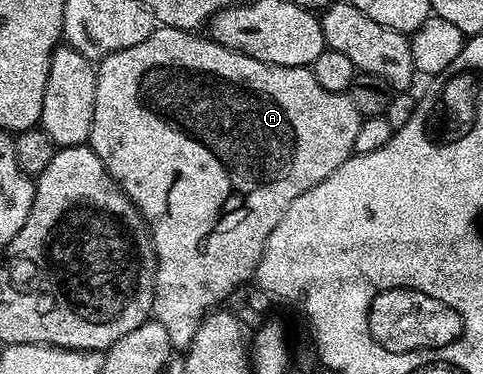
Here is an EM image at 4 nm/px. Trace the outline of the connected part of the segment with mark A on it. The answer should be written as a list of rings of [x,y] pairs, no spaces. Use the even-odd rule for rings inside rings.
[[[156,27],[149,37],[142,39],[135,47],[126,47],[117,53],[109,53],[99,62],[96,69],[96,94],[94,95],[94,123],[88,136],[87,144],[102,159],[108,174],[120,185],[120,190],[136,205],[136,210],[144,217],[144,223],[152,238],[152,249],[156,252],[156,278],[152,299],[152,317],[162,323],[166,335],[170,335],[173,350],[187,350],[194,339],[198,327],[217,308],[219,303],[227,302],[229,293],[240,285],[247,285],[256,276],[256,268],[260,266],[262,251],[266,247],[266,239],[270,239],[270,231],[278,227],[282,215],[286,215],[286,207],[298,199],[298,195],[306,195],[310,187],[322,183],[348,157],[353,156],[354,139],[358,136],[358,127],[362,120],[358,107],[349,99],[347,93],[326,91],[326,87],[314,79],[308,67],[278,67],[274,63],[262,63],[258,59],[250,59],[250,55],[235,53],[232,49],[222,47],[217,41],[207,36],[186,29],[169,29]]]

